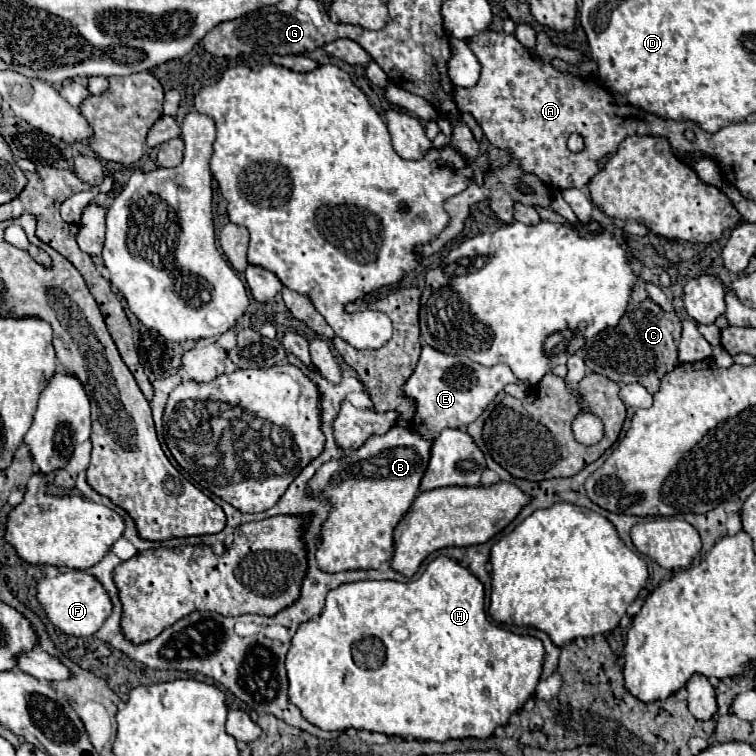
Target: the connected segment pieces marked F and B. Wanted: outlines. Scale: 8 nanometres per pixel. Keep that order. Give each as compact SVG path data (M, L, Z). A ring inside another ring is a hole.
M73 569L73 571L61 573L57 577L49 577L49 579L39 581L37 599L43 605L43 609L47 611L49 621L53 625L59 627L63 633L75 635L75 637L95 635L113 611L111 597L109 597L107 589L103 587L103 583L97 577L93 577L85 571L79 571L79 569Z
M391 427L385 435L373 435L359 447L353 455L341 457L341 461L329 461L321 465L313 485L309 489L323 491L333 503L333 513L323 525L323 543L317 551L317 563L323 571L345 571L345 569L379 569L383 563L391 561L395 551L393 531L401 517L409 511L419 495L419 483L425 475L431 457L431 443L409 427Z

